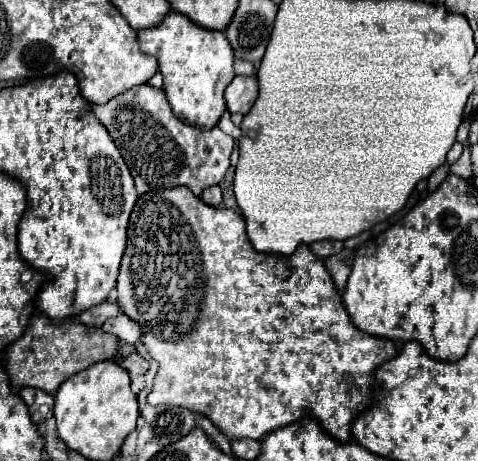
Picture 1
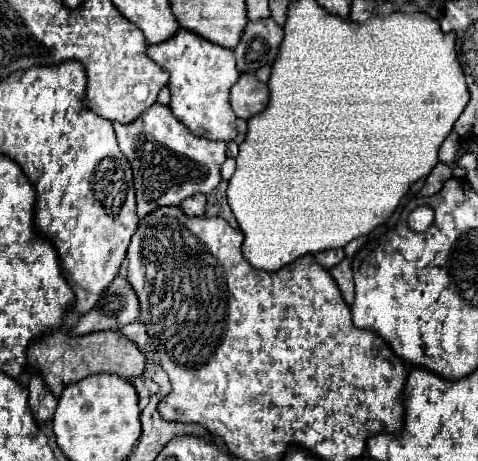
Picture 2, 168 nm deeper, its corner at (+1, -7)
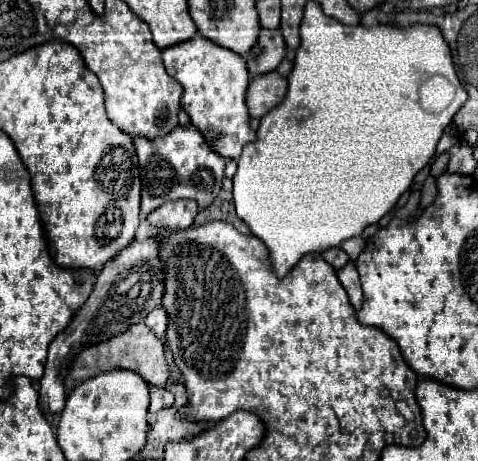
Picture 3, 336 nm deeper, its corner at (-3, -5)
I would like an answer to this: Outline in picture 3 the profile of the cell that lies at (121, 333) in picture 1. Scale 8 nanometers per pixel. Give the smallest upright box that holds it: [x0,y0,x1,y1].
[144,307,168,337]

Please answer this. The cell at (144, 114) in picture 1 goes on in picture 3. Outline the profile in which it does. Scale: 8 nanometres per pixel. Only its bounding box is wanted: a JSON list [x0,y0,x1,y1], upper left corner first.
[134,125,226,215]

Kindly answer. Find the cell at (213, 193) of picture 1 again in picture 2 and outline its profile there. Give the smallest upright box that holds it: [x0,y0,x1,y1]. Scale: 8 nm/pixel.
[180,193,206,217]

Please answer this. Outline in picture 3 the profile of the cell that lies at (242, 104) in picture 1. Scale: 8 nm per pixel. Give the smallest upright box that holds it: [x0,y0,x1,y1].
[246,73,288,117]

